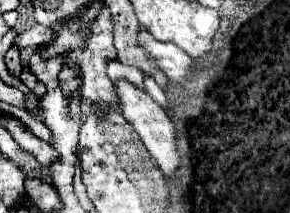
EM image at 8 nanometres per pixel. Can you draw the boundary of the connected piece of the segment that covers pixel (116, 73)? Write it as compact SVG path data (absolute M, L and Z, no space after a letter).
M110 59L110 63L106 65L106 71L108 71L108 77L112 81L116 79L128 79L128 81L134 81L142 87L142 73L134 67L126 67L122 63L118 63L118 59Z

